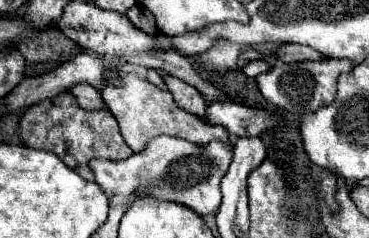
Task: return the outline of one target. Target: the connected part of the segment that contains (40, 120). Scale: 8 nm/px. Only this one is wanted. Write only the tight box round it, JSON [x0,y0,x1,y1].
[19,92,133,180]

